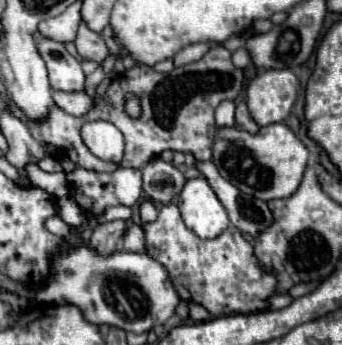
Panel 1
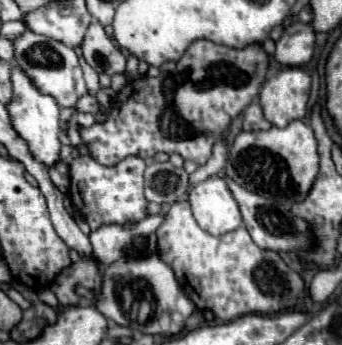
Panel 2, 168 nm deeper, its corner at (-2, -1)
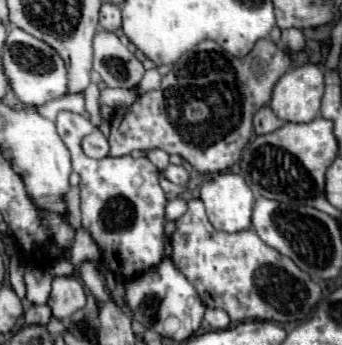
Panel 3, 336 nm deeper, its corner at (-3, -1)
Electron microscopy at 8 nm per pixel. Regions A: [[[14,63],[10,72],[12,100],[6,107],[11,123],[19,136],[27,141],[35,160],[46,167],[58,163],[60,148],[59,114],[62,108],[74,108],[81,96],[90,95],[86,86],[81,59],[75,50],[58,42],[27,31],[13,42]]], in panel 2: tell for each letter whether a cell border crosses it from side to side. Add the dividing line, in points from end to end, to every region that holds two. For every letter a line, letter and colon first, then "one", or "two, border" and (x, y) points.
A: two, border (13, 64), (16, 64), (43, 93), (51, 95), (62, 107)

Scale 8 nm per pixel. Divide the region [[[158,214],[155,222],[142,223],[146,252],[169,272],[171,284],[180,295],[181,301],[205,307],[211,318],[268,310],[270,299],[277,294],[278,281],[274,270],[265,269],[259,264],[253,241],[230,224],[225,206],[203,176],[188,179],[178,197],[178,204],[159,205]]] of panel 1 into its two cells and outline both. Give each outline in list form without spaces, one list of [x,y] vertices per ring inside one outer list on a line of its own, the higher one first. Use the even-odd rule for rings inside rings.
[[[203,176],[186,181],[178,208],[185,226],[201,239],[214,239],[230,227],[225,206]]]
[[[178,204],[159,205],[158,214],[155,222],[142,223],[146,252],[169,272],[181,301],[205,307],[211,318],[268,310],[278,281],[274,270],[259,264],[249,237],[230,224],[218,237],[201,239],[185,226]]]

